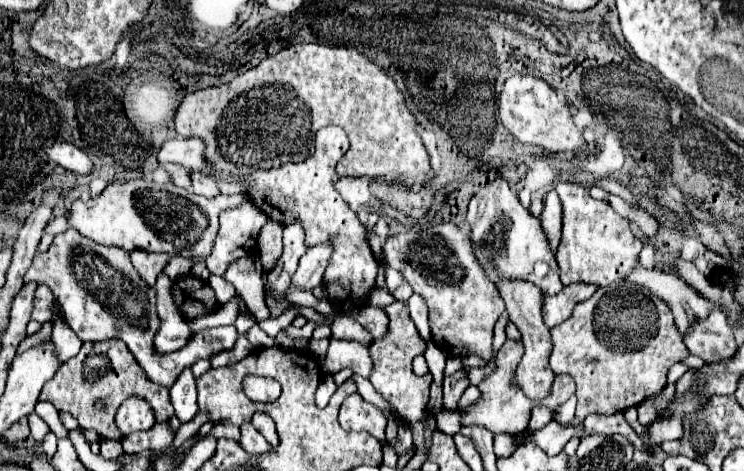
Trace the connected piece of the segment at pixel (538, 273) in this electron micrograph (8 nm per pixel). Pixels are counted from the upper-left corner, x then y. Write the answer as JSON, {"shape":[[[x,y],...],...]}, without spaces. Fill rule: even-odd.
{"shape":[[[496,176],[494,180],[486,182],[478,194],[474,194],[468,206],[466,224],[472,228],[474,254],[478,260],[482,260],[486,274],[492,278],[496,274],[508,278],[524,278],[534,282],[546,294],[558,294],[562,290],[558,262],[540,218],[536,218],[528,208],[520,204],[518,196],[512,194],[504,178]]]}

